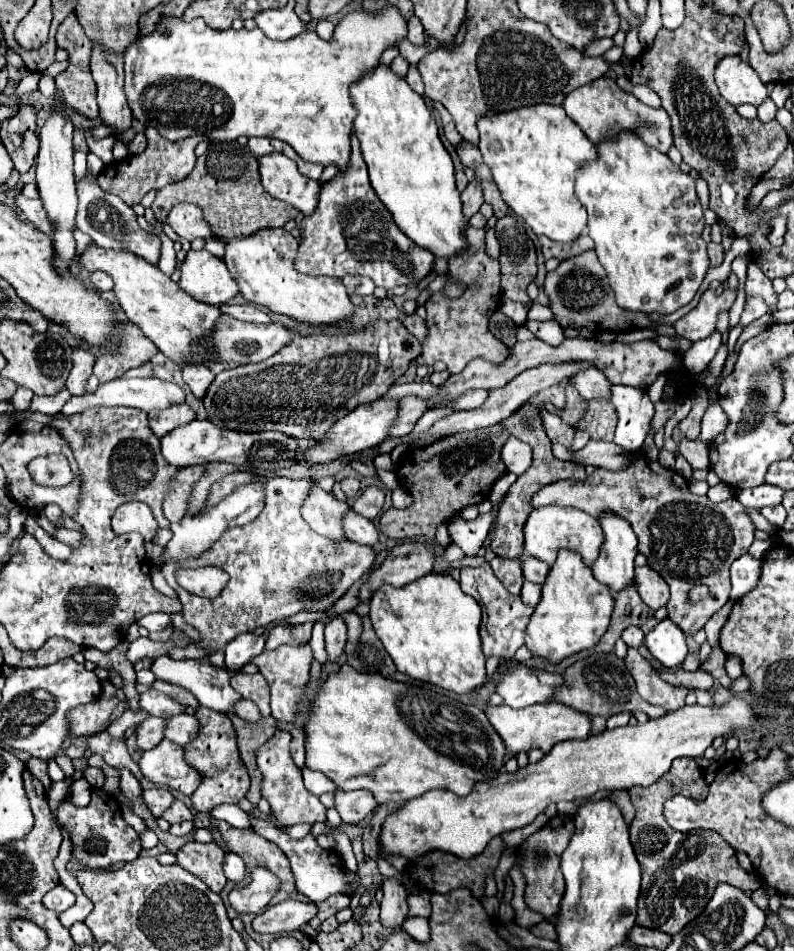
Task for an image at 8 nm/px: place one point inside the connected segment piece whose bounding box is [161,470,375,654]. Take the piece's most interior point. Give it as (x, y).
(268, 559)

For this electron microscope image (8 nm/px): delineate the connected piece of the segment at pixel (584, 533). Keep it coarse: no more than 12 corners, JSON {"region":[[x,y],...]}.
{"region":[[535,508],[523,550],[555,562],[559,548],[591,566],[603,532],[577,508]]}

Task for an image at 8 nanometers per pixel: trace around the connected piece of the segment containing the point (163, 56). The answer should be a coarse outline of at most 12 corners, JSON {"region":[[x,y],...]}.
{"region":[[393,6],[331,42],[163,18],[125,96],[171,142],[351,154],[351,82],[407,36]]}

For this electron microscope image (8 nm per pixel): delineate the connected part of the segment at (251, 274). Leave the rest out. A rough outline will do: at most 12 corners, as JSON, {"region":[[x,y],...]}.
{"region":[[285,228],[223,238],[247,302],[309,324],[351,316],[341,280],[307,276]]}

